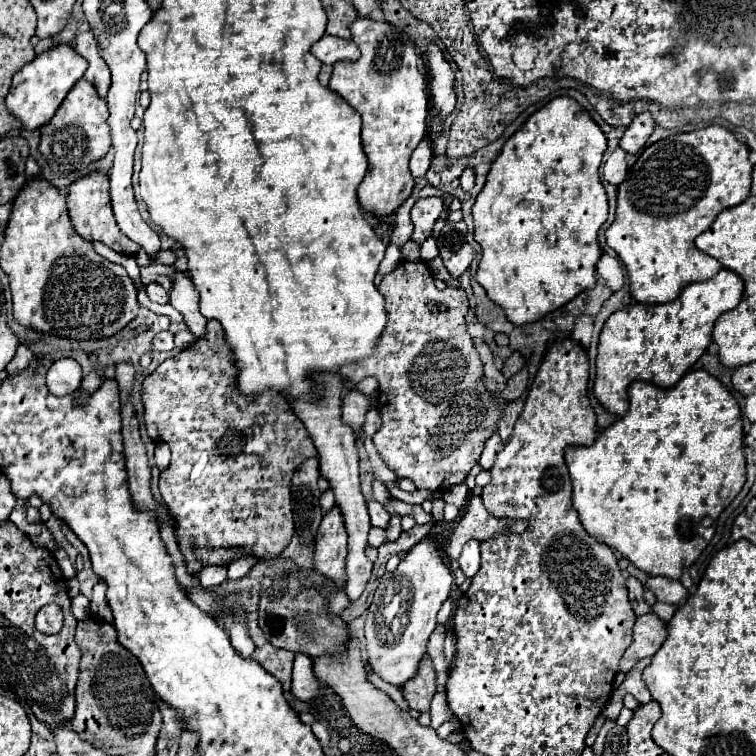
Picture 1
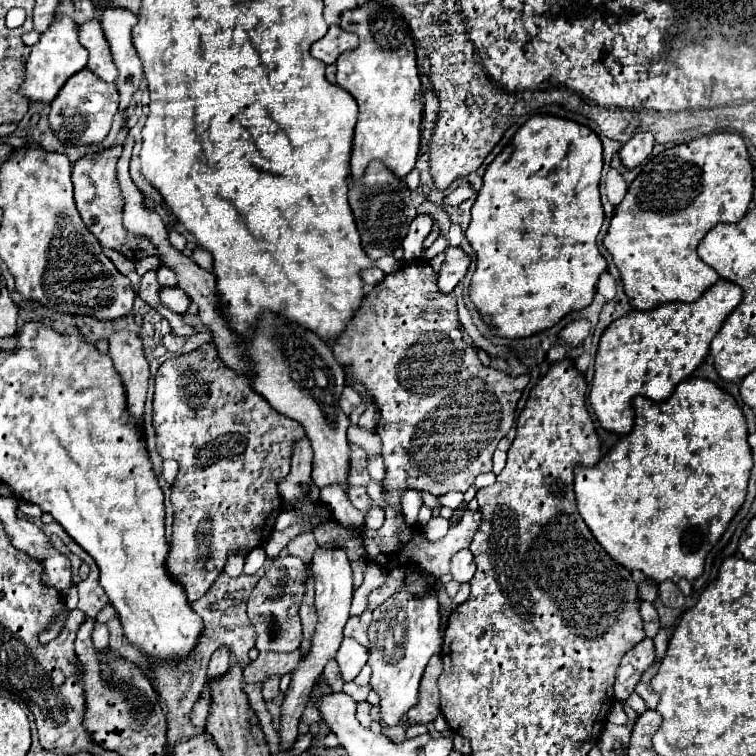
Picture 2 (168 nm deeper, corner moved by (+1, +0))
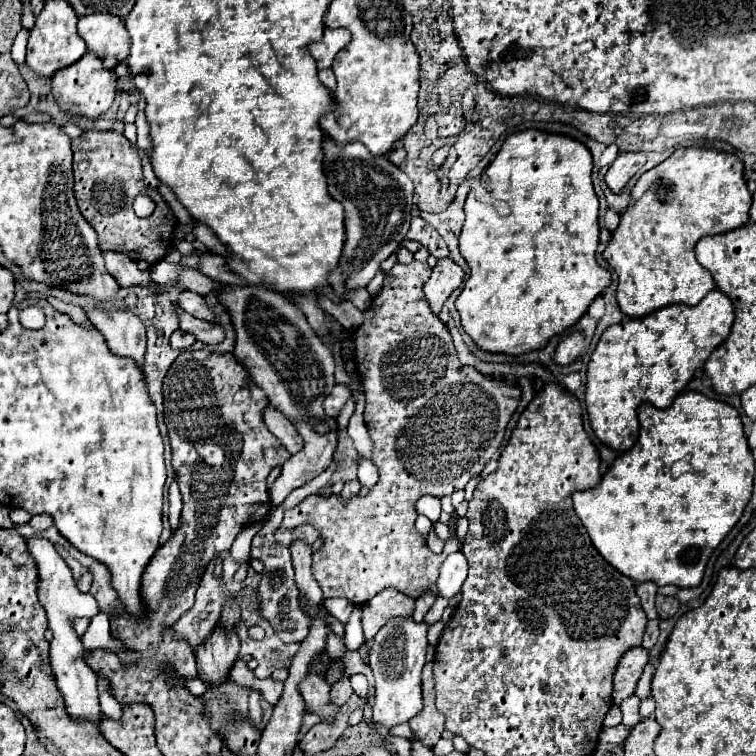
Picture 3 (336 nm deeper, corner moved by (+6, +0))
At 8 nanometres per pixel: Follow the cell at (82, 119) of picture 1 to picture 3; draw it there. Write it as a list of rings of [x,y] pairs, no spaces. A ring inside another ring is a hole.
[[[87,51],[77,63],[73,63],[73,67],[65,67],[57,71],[57,75],[53,75],[53,95],[59,107],[63,107],[71,115],[85,115],[85,117],[103,115],[111,107],[115,91],[117,91],[115,73],[111,69],[105,69],[103,61],[91,51]]]

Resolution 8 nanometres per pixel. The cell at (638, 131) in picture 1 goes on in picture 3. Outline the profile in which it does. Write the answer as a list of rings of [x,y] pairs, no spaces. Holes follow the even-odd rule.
[[[625,151],[619,153],[619,157],[615,159],[615,163],[609,167],[607,175],[605,175],[605,183],[613,193],[621,193],[623,187],[627,185],[627,181],[645,165],[645,153],[641,151]]]

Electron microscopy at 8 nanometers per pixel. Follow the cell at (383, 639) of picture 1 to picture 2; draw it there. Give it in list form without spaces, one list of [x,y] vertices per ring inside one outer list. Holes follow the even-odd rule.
[[[404,583],[394,597],[386,599],[372,611],[372,623],[368,627],[370,639],[370,667],[372,689],[380,695],[380,717],[386,725],[398,725],[402,713],[418,703],[418,685],[426,663],[442,649],[438,593],[432,589],[424,595],[414,595]]]

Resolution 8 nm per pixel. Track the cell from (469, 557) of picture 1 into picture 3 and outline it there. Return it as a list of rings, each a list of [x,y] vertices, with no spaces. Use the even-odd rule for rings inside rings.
[[[461,551],[451,553],[445,559],[445,563],[441,565],[441,573],[439,573],[439,579],[437,579],[439,595],[445,597],[447,601],[451,597],[455,597],[461,591],[461,585],[463,585],[465,577],[467,577],[467,559],[465,559],[465,555],[461,555]]]

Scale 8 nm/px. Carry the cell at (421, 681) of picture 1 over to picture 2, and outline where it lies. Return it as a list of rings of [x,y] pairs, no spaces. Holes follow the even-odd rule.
[[[434,655],[424,669],[418,703],[408,711],[408,719],[414,723],[430,723],[440,713],[438,703],[438,677],[442,673],[442,657]]]

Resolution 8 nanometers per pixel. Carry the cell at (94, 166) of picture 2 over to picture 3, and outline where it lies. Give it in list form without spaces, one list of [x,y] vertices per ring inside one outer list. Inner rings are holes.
[[[89,129],[73,139],[73,173],[77,205],[99,235],[99,249],[121,251],[133,259],[145,259],[151,265],[161,261],[167,251],[173,249],[173,231],[179,223],[159,191],[149,191],[145,187],[139,149],[133,147],[123,133]],[[147,191],[153,195],[157,209],[151,217],[141,219],[133,213],[133,199]],[[163,221],[171,221],[171,225]]]

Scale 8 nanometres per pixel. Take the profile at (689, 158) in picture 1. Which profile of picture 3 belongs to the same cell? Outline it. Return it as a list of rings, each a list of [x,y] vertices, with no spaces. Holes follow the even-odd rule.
[[[685,147],[677,149],[669,159],[643,173],[633,189],[631,205],[621,215],[621,223],[603,253],[619,279],[619,309],[627,317],[639,319],[673,303],[697,305],[709,291],[715,289],[713,277],[695,259],[693,249],[697,241],[705,235],[719,235],[743,227],[749,221],[749,207],[751,193],[743,181],[743,163],[733,153],[721,153],[711,147]]]

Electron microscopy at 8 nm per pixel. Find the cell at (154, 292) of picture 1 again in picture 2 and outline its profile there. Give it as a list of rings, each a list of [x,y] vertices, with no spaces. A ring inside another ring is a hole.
[[[162,287],[160,289],[160,301],[164,307],[176,313],[184,313],[190,305],[190,299],[186,299],[186,293],[178,287]]]

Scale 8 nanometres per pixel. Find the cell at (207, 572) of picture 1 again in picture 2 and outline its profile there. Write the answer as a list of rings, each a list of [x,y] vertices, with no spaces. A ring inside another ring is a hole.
[[[236,553],[236,557],[230,557],[226,567],[224,567],[224,573],[228,577],[238,577],[242,573],[242,565],[244,565],[244,555],[242,553]]]

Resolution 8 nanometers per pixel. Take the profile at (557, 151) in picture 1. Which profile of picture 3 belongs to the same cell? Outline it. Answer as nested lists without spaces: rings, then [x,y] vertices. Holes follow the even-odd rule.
[[[529,129],[503,141],[501,151],[481,177],[483,191],[467,195],[459,251],[471,273],[455,307],[465,333],[481,351],[515,357],[543,349],[551,337],[563,335],[575,325],[587,313],[591,301],[611,285],[611,273],[595,259],[599,201],[593,191],[591,169],[593,159],[583,143],[565,135]]]

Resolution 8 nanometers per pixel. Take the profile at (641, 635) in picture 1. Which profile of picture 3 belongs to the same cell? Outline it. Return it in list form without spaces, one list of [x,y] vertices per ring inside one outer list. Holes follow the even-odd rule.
[[[637,647],[623,655],[621,663],[617,665],[615,679],[613,679],[613,703],[615,705],[621,705],[627,697],[635,693],[637,681],[647,661],[649,661],[649,653],[643,647]]]

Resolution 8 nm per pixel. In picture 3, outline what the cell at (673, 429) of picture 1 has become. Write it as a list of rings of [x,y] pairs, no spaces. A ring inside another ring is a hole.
[[[687,391],[677,395],[667,409],[645,403],[637,409],[637,415],[641,423],[637,443],[631,451],[615,459],[595,489],[577,491],[573,495],[575,513],[587,529],[595,549],[625,577],[639,583],[653,581],[657,585],[697,587],[711,553],[737,525],[753,493],[755,463],[743,433],[739,411],[727,403]],[[685,455],[691,455],[691,465],[697,475],[673,479],[671,465]]]

